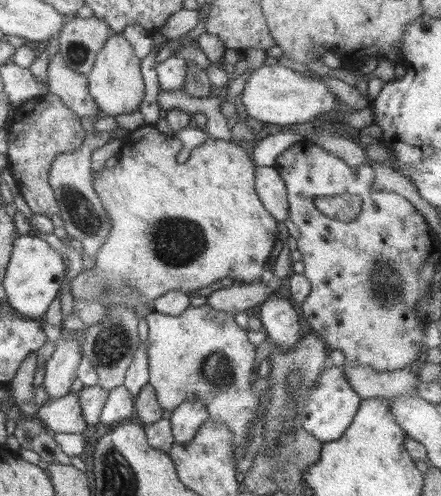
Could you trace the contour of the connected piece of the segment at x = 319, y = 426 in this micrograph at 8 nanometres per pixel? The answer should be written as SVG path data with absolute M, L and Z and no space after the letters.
M331 364L320 374L307 396L304 416L300 418L301 427L322 443L336 441L348 429L362 400L350 385L345 371Z

